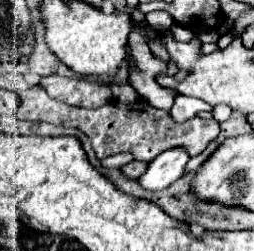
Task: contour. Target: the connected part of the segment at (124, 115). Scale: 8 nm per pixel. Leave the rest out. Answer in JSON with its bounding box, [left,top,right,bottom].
[16,85,220,163]

